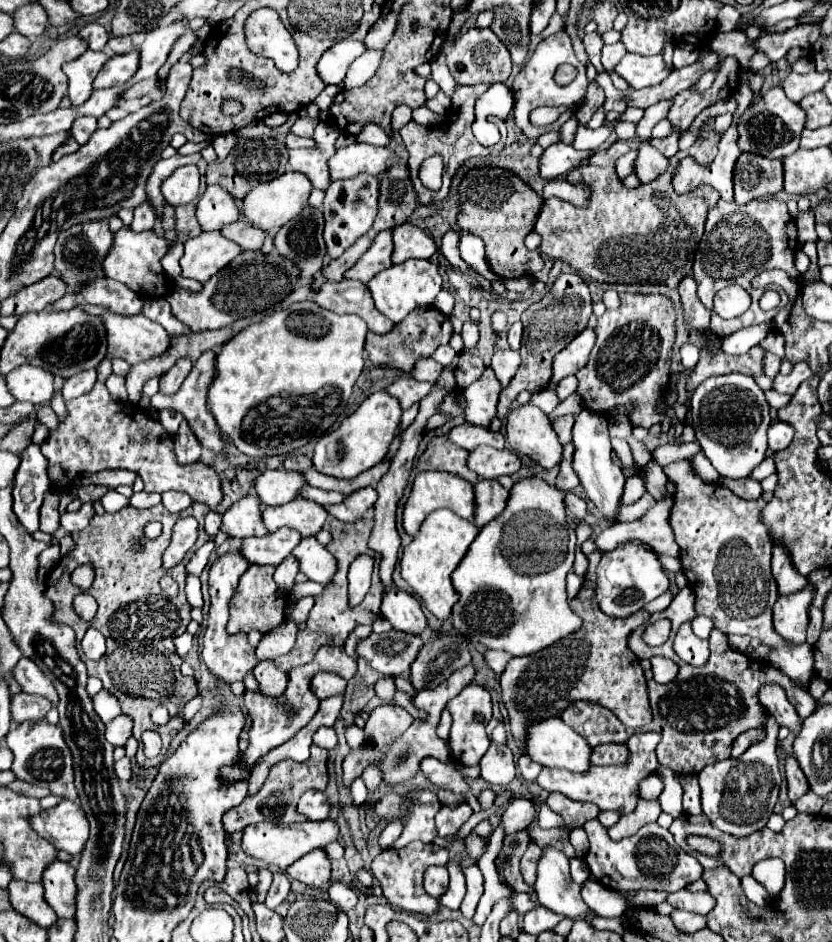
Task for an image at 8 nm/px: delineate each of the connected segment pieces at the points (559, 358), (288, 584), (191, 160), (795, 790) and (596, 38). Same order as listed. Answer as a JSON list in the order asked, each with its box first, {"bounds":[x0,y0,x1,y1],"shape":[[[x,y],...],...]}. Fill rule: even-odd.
[{"bounds":[552,327,596,385],"shape":[[[588,327],[578,337],[574,337],[566,349],[562,349],[554,357],[554,365],[552,365],[554,367],[554,375],[552,375],[554,385],[558,385],[568,375],[576,375],[576,371],[586,365],[590,349],[594,347],[594,341],[596,341],[594,331]]]},{"bounds":[274,555,298,591],"shape":[[[294,555],[286,557],[278,567],[276,567],[276,573],[274,573],[274,581],[278,583],[278,587],[282,587],[284,591],[290,591],[294,587],[294,577],[298,573],[298,559]]]},{"bounds":[148,153,202,219],"shape":[[[176,153],[174,157],[170,157],[170,159],[160,159],[160,161],[154,165],[154,171],[152,171],[150,179],[148,179],[148,199],[152,201],[158,219],[162,217],[162,207],[164,207],[164,197],[162,197],[162,193],[160,193],[162,181],[164,181],[174,169],[178,169],[178,167],[182,167],[182,165],[196,165],[200,159],[202,159],[200,153],[194,153],[194,155],[188,155],[188,157]]]},{"bounds":[786,755,810,801],"shape":[[[792,755],[786,757],[786,781],[788,781],[790,801],[798,801],[802,795],[810,791],[810,783],[806,781],[806,775],[802,773],[798,761]]]},{"bounds":[582,31,604,71],"shape":[[[594,31],[594,33],[586,33],[582,41],[584,41],[584,47],[586,47],[588,55],[590,55],[592,65],[594,65],[598,71],[602,71],[602,63],[600,63],[600,53],[602,53],[602,47],[604,47],[602,35],[600,35],[598,31]]]}]

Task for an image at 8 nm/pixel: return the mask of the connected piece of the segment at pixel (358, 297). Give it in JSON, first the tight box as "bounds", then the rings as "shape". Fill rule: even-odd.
{"bounds":[314,279,394,333],"shape":[[[342,279],[338,283],[332,283],[332,281],[326,281],[320,291],[316,293],[314,301],[328,309],[328,311],[334,311],[334,313],[354,313],[358,317],[362,317],[368,325],[368,329],[372,333],[388,333],[394,323],[384,317],[382,313],[378,313],[374,301],[372,301],[372,295],[370,295],[370,289],[360,283],[360,281],[352,281],[352,279]]]}

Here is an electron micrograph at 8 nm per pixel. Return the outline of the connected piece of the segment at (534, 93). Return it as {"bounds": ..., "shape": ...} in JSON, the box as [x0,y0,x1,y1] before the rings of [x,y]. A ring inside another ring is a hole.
{"bounds":[512,31,588,141],"shape":[[[560,31],[560,33],[556,33],[556,35],[550,35],[550,37],[542,39],[542,41],[536,45],[532,57],[522,65],[520,73],[516,73],[516,77],[514,77],[512,93],[514,93],[514,123],[516,123],[516,127],[526,135],[526,139],[536,141],[542,133],[546,133],[546,131],[552,129],[552,127],[534,127],[534,125],[530,123],[530,111],[536,109],[536,107],[542,107],[542,105],[550,105],[550,107],[566,107],[566,111],[564,111],[564,113],[560,115],[560,119],[556,121],[556,129],[560,129],[560,127],[574,115],[574,109],[576,109],[578,101],[584,99],[586,87],[588,87],[586,67],[576,59],[574,49],[572,49],[572,41],[570,41],[568,33],[566,33],[566,31]],[[560,63],[570,63],[570,65],[574,65],[574,67],[578,69],[578,77],[576,77],[570,85],[566,85],[566,87],[562,87],[562,85],[558,85],[558,83],[554,81],[554,71],[556,71],[556,67],[558,67]]]}

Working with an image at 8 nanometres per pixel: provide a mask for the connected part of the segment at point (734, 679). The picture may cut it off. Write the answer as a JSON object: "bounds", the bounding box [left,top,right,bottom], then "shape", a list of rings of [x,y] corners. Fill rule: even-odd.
{"bounds":[628,587,816,775],"shape":[[[684,587],[684,589],[680,589],[680,593],[674,597],[674,601],[670,603],[670,607],[666,611],[652,615],[654,619],[666,619],[666,617],[672,619],[670,637],[664,645],[660,645],[660,647],[646,645],[642,641],[642,633],[646,629],[644,625],[638,627],[628,639],[628,647],[632,649],[632,653],[664,655],[664,657],[674,659],[680,667],[678,677],[668,685],[658,685],[656,681],[648,681],[648,693],[650,693],[654,721],[644,725],[642,729],[638,729],[640,733],[656,731],[662,735],[662,741],[658,743],[658,761],[662,765],[674,769],[680,775],[696,775],[706,765],[728,759],[734,737],[738,737],[740,733],[744,733],[748,729],[764,727],[766,709],[764,709],[764,705],[760,705],[760,699],[758,699],[760,685],[782,685],[782,689],[786,689],[788,701],[796,707],[798,715],[802,719],[806,719],[816,707],[816,701],[810,697],[810,693],[806,693],[804,689],[794,685],[794,681],[790,677],[786,677],[778,667],[764,663],[762,659],[750,659],[752,655],[732,649],[726,635],[720,633],[718,629],[712,631],[712,635],[710,635],[710,659],[706,665],[692,667],[692,665],[686,665],[680,657],[676,657],[673,642],[680,625],[684,621],[692,621],[696,617],[694,599],[696,599],[694,591],[690,587]]]}

